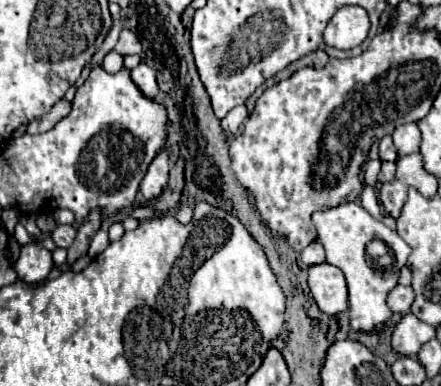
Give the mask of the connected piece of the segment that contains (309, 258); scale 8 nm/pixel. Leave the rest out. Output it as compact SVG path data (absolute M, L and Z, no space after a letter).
M316 240L312 242L304 252L302 252L302 262L308 264L308 266L316 266L316 264L322 264L326 262L326 256L324 256L324 246Z

